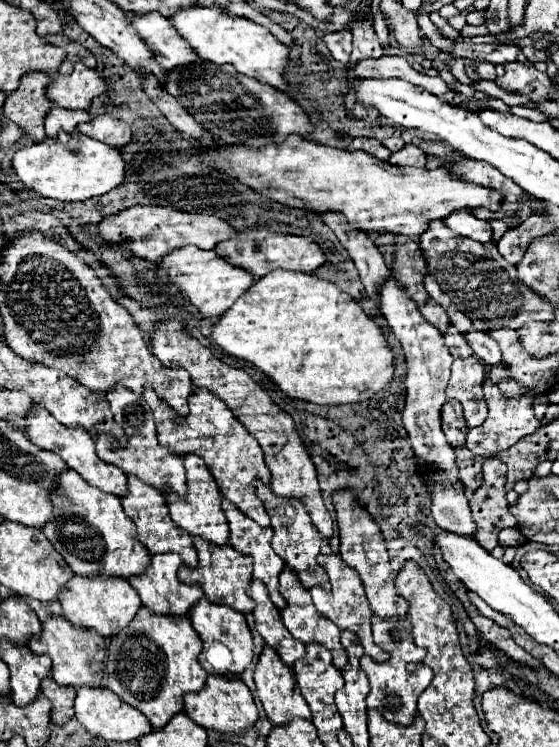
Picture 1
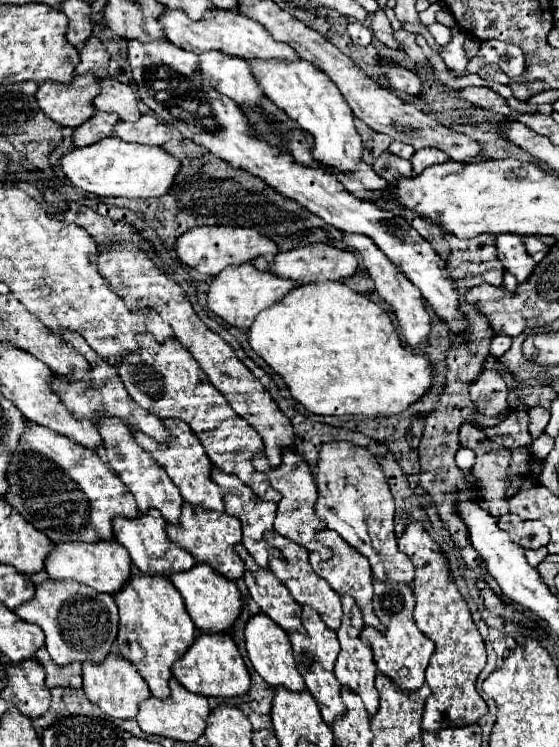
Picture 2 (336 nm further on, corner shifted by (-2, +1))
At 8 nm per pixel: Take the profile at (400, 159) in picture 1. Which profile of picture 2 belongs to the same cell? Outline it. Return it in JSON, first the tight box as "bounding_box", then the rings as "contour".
{"bounding_box":[411,149,449,173],"contour":[[[419,149],[415,151],[415,155],[411,157],[411,163],[413,163],[413,173],[421,173],[423,169],[427,169],[429,165],[439,165],[439,163],[445,163],[449,161],[449,155],[439,151],[439,149]]]}

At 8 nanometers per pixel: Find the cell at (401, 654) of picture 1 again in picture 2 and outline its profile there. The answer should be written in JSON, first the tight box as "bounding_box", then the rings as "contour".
{"bounding_box":[361,581,435,691],"contour":[[[375,581],[373,587],[375,587],[373,609],[375,609],[375,615],[379,617],[379,621],[385,625],[385,633],[381,633],[373,627],[363,627],[361,639],[371,645],[377,669],[381,673],[391,677],[399,689],[415,691],[425,683],[425,669],[435,651],[435,645],[415,625],[413,589],[409,585],[401,585],[395,581]]]}

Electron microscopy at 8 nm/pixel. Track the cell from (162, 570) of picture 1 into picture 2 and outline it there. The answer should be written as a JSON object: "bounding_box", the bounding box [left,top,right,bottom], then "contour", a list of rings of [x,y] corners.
{"bounding_box":[113,509,195,575],"contour":[[[149,509],[149,513],[141,513],[135,519],[113,517],[113,533],[115,533],[115,539],[129,551],[137,569],[143,573],[173,575],[179,571],[189,571],[195,565],[195,559],[189,551],[169,541],[165,533],[165,519],[161,517],[161,513],[157,513],[157,509]]]}

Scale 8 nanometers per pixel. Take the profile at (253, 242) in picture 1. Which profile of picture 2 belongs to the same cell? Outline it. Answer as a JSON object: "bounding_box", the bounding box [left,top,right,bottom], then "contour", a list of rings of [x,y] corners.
{"bounding_box":[253,243,357,285],"contour":[[[313,243],[313,245],[299,247],[299,249],[293,249],[293,251],[287,251],[287,253],[277,253],[273,257],[273,261],[267,261],[267,259],[259,257],[259,259],[253,261],[253,265],[261,271],[269,271],[273,275],[287,277],[287,279],[297,281],[299,285],[305,285],[305,283],[341,281],[341,279],[353,277],[355,271],[357,271],[357,257],[353,255],[353,251],[341,251],[341,249],[335,249],[335,247],[325,245],[325,243]]]}

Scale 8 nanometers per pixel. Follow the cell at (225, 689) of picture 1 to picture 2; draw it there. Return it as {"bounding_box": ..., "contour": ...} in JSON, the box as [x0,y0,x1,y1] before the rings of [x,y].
{"bounding_box":[173,633,249,697],"contour":[[[199,633],[187,653],[173,665],[173,677],[191,693],[205,697],[235,697],[249,691],[249,671],[227,633]]]}

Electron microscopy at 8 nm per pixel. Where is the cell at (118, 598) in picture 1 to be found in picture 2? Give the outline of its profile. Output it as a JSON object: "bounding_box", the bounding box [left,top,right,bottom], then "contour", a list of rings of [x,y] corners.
{"bounding_box":[45,541,131,593],"contour":[[[97,541],[97,545],[73,545],[73,543],[65,543],[65,545],[55,545],[53,553],[49,553],[49,557],[45,559],[45,571],[49,573],[51,579],[73,579],[77,583],[85,583],[89,587],[93,587],[95,591],[103,591],[103,593],[117,593],[127,579],[131,577],[131,561],[129,561],[129,553],[125,553],[123,545],[117,545],[117,541]]]}

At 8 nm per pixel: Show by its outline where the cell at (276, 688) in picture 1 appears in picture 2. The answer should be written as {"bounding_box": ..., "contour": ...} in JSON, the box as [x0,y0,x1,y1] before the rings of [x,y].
{"bounding_box":[245,613,305,691],"contour":[[[257,613],[253,615],[247,625],[245,625],[245,649],[247,655],[251,659],[253,669],[273,687],[287,687],[291,691],[303,691],[305,689],[305,681],[299,675],[295,661],[293,661],[293,651],[291,651],[291,643],[289,643],[289,635],[277,627],[275,621],[271,621],[269,615],[265,613]]]}

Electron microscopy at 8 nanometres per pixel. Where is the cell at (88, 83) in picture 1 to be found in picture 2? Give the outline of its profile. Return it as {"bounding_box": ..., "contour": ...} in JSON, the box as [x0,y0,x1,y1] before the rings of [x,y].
{"bounding_box":[93,79,141,121],"contour":[[[115,79],[101,81],[101,93],[93,105],[97,111],[115,111],[121,121],[137,121],[141,117],[133,89]]]}

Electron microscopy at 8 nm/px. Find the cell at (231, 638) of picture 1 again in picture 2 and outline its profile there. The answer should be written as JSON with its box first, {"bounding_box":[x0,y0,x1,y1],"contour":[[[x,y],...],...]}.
{"bounding_box":[171,563,243,633],"contour":[[[197,563],[193,565],[193,569],[189,569],[189,573],[177,573],[177,577],[171,577],[171,581],[183,595],[185,607],[199,631],[225,633],[233,627],[235,619],[239,617],[243,601],[237,585],[231,579],[223,577],[221,573],[217,573],[213,567],[205,563]]]}

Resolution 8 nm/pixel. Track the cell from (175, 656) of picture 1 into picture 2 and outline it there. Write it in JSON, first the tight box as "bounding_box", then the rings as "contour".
{"bounding_box":[115,573,197,697],"contour":[[[133,573],[123,589],[115,593],[115,603],[119,607],[119,653],[139,669],[155,697],[169,697],[171,667],[197,635],[183,597],[169,577],[141,577],[141,573]]]}

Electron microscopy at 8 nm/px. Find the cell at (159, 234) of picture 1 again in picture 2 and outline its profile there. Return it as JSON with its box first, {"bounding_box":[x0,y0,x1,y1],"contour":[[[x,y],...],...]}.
{"bounding_box":[175,227,279,277],"contour":[[[195,227],[177,239],[175,249],[183,263],[209,277],[217,277],[217,273],[221,273],[229,265],[243,265],[261,255],[275,257],[279,251],[269,237],[249,227]]]}

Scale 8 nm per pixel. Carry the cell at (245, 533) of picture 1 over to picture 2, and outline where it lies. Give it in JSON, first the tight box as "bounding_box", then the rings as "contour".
{"bounding_box":[211,467,277,567],"contour":[[[217,467],[211,471],[211,479],[213,479],[213,481],[221,487],[221,491],[223,491],[225,511],[237,515],[239,521],[241,521],[241,525],[243,525],[243,541],[241,541],[243,547],[245,547],[245,549],[249,551],[249,555],[257,561],[257,565],[267,567],[267,565],[269,565],[269,557],[273,557],[273,555],[277,553],[277,549],[273,549],[273,547],[265,541],[263,533],[273,527],[275,513],[277,513],[277,505],[271,503],[271,501],[257,499],[255,493],[253,493],[247,485],[243,485],[243,483],[239,481],[239,477],[233,477],[233,475],[229,475],[229,473],[221,473]]]}

